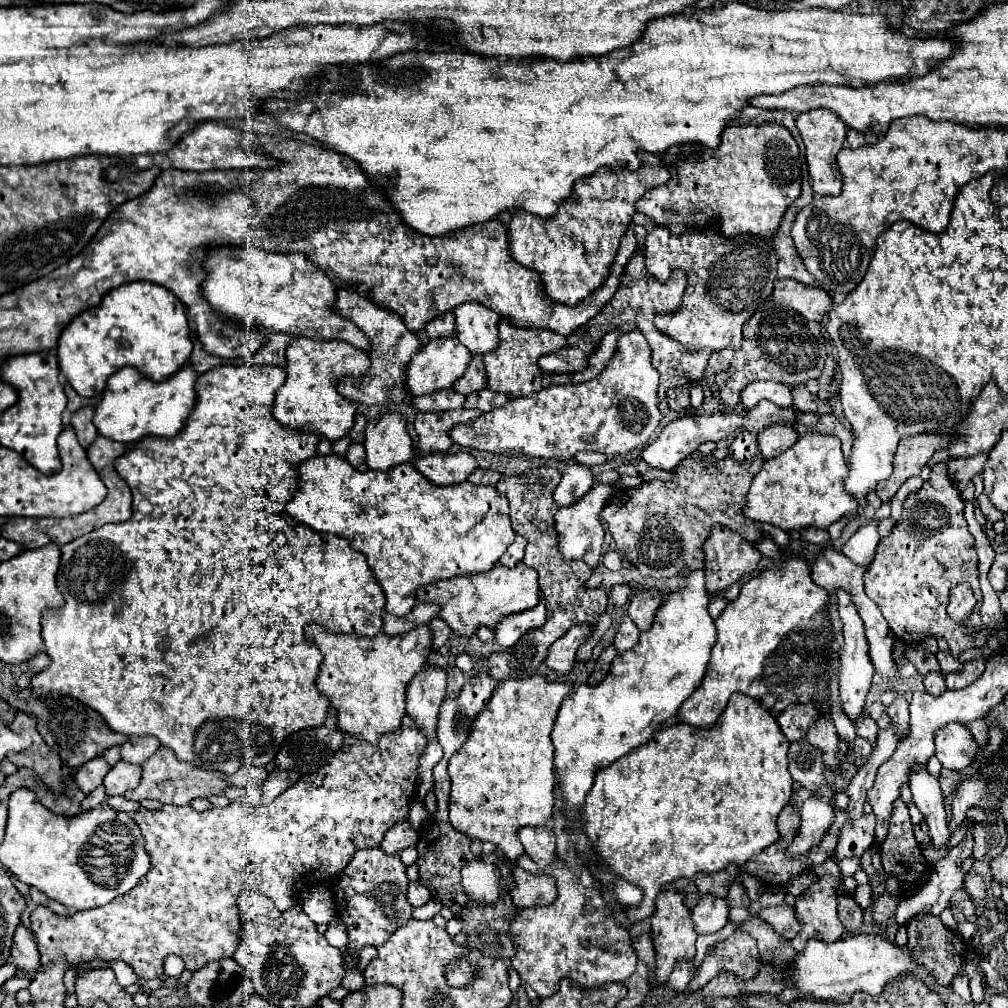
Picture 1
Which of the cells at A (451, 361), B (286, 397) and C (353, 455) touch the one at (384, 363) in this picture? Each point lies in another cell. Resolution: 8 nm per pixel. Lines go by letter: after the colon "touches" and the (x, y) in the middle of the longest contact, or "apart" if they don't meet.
A: touches (404, 372)
B: touches (352, 376)
C: apart

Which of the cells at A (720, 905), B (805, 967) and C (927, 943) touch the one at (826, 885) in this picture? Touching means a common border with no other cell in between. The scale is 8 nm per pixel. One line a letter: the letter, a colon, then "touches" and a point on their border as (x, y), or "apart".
A: apart
B: touches (819, 940)
C: apart

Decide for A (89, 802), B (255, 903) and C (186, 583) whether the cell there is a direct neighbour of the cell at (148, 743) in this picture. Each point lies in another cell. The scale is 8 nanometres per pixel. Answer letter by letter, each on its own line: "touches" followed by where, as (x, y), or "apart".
A: apart
B: apart
C: touches (147, 734)

